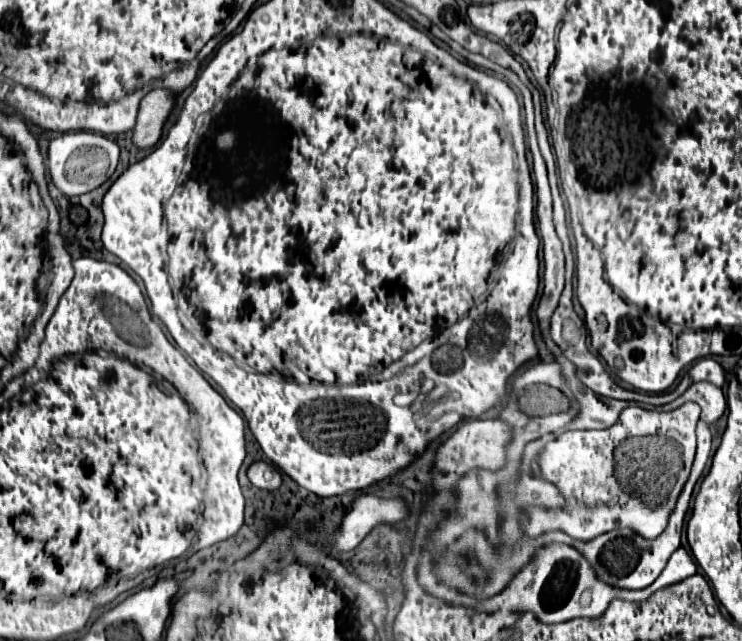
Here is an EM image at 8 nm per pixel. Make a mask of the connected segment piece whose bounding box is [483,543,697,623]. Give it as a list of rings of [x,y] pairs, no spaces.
[[[551,543],[545,545],[541,549],[537,549],[533,553],[533,559],[521,567],[513,579],[505,585],[505,589],[493,597],[487,597],[483,601],[483,611],[485,613],[493,613],[497,609],[507,609],[507,611],[533,611],[541,621],[545,623],[561,623],[561,621],[569,621],[575,617],[599,617],[605,613],[607,605],[611,603],[611,599],[621,597],[627,601],[645,601],[647,597],[653,595],[655,589],[667,587],[671,583],[679,583],[691,575],[697,573],[697,565],[691,559],[691,555],[679,547],[667,567],[663,569],[663,573],[657,577],[655,583],[651,583],[645,589],[623,589],[623,587],[613,587],[609,583],[603,583],[591,563],[575,549],[563,543]]]

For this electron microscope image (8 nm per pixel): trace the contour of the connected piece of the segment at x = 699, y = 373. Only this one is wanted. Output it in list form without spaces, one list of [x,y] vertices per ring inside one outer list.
[[[705,357],[705,359],[697,361],[689,369],[689,377],[691,377],[691,381],[709,381],[717,387],[723,387],[723,383],[725,383],[725,373],[723,373],[721,365],[711,357]]]

